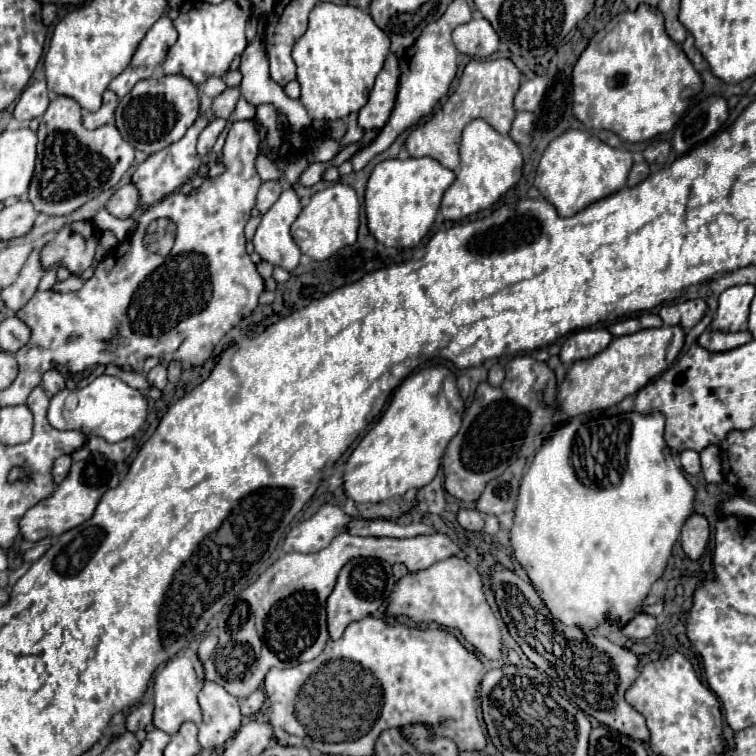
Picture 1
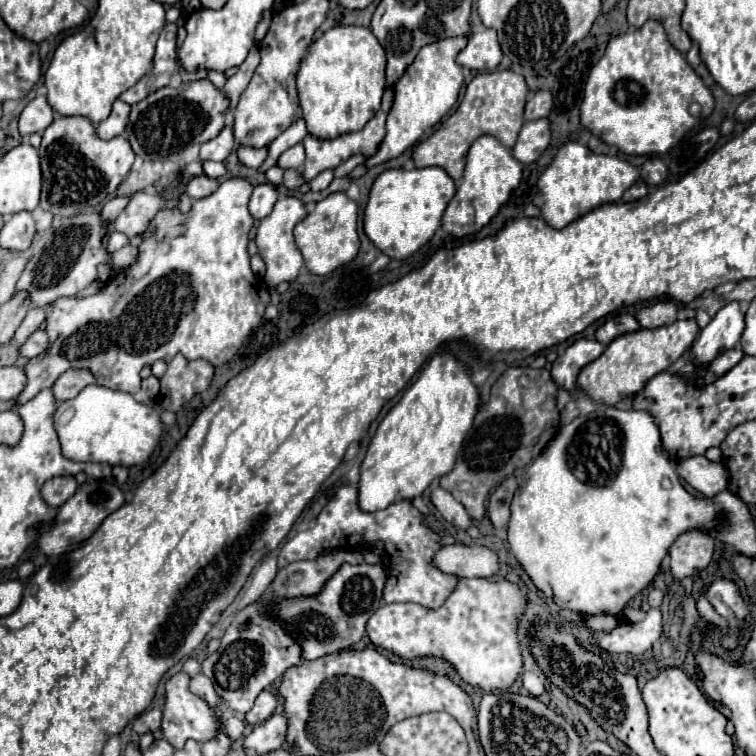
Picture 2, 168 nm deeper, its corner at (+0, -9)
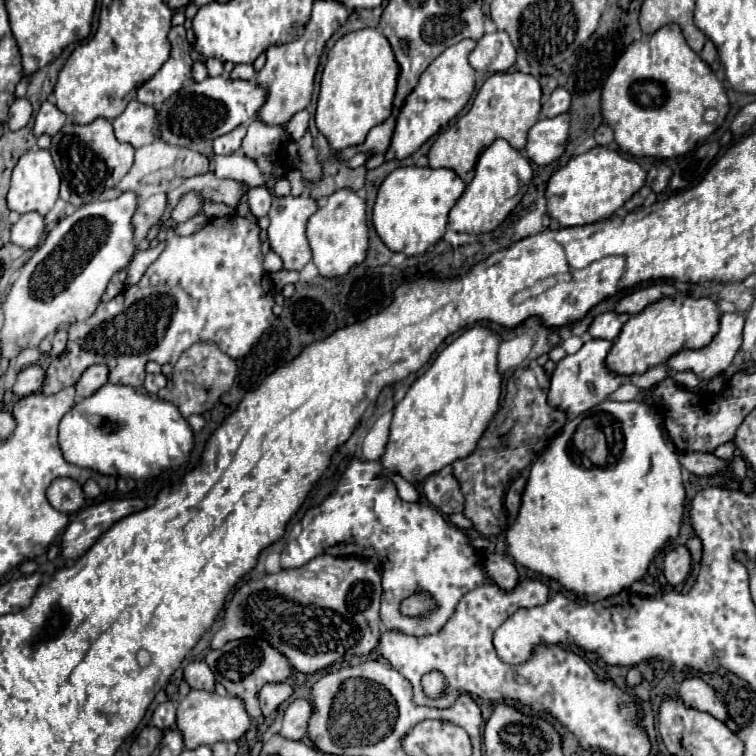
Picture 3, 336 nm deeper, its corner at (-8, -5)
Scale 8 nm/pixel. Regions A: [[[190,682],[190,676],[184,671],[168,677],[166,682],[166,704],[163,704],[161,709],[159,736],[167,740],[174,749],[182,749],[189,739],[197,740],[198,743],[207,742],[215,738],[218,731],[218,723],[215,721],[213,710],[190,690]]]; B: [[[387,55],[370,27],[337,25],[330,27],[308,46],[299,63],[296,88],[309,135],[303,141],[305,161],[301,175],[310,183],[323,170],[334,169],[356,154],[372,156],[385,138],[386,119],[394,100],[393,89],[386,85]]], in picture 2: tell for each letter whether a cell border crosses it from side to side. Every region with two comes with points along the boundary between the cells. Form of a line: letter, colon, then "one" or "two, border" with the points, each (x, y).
A: one
B: two, border (386, 86), (381, 95), (380, 107), (360, 129), (340, 133), (331, 138), (309, 135)

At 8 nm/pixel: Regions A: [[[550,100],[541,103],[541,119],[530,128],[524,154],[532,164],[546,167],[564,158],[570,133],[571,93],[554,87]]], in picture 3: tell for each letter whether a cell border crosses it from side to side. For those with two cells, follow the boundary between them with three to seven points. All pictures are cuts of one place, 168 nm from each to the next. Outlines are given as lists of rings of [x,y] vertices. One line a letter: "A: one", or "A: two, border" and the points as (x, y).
A: two, border (568, 113), (559, 113), (553, 117), (541, 118)

